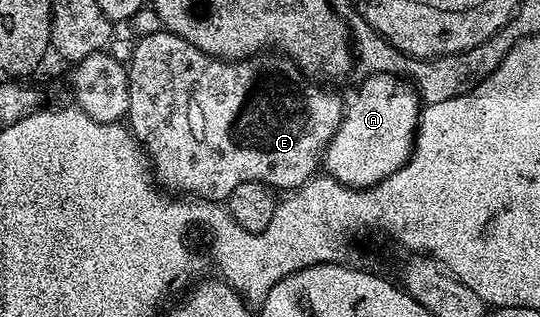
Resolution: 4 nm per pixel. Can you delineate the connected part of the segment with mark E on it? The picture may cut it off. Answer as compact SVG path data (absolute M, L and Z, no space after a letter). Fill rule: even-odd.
M156 28L152 34L147 34L131 50L131 59L126 59L127 79L129 80L129 108L125 119L135 141L142 147L142 151L147 155L147 160L151 164L156 183L164 191L174 192L179 196L194 196L203 199L204 202L226 203L227 197L233 192L233 188L238 188L240 184L250 182L260 182L270 186L276 192L295 192L303 187L312 178L316 177L323 161L323 153L327 150L329 140L337 132L337 128L343 119L345 109L344 99L339 99L331 90L326 90L326 85L312 80L304 74L290 58L278 52L264 52L262 54L252 54L250 58L240 58L238 60L224 60L215 58L212 54L201 52L189 40L177 36L173 32Z

